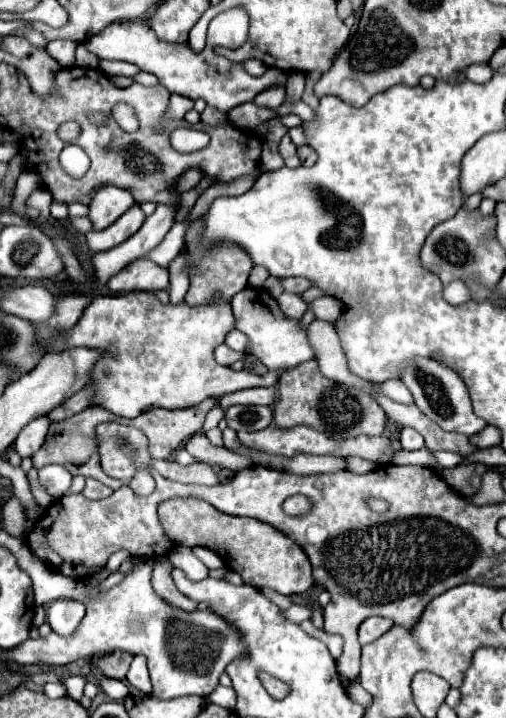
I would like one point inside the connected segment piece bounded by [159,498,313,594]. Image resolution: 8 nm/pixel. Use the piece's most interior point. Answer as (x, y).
(265, 558)

